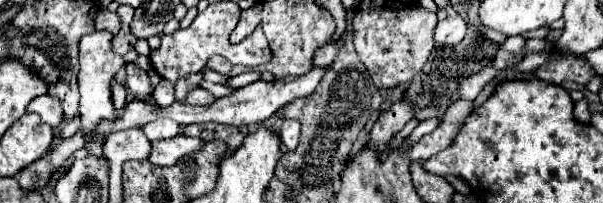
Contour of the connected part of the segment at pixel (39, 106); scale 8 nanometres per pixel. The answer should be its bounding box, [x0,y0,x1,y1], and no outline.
[27,94,63,128]

